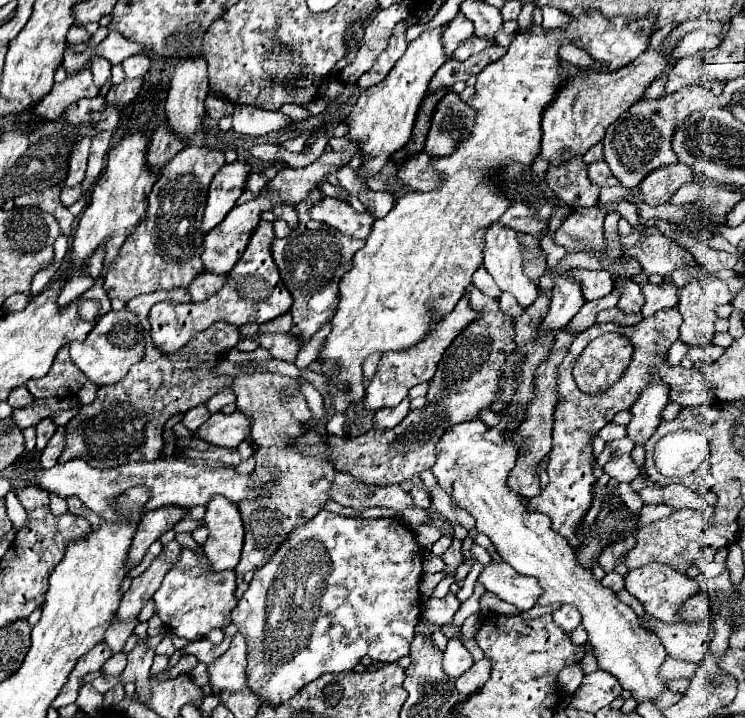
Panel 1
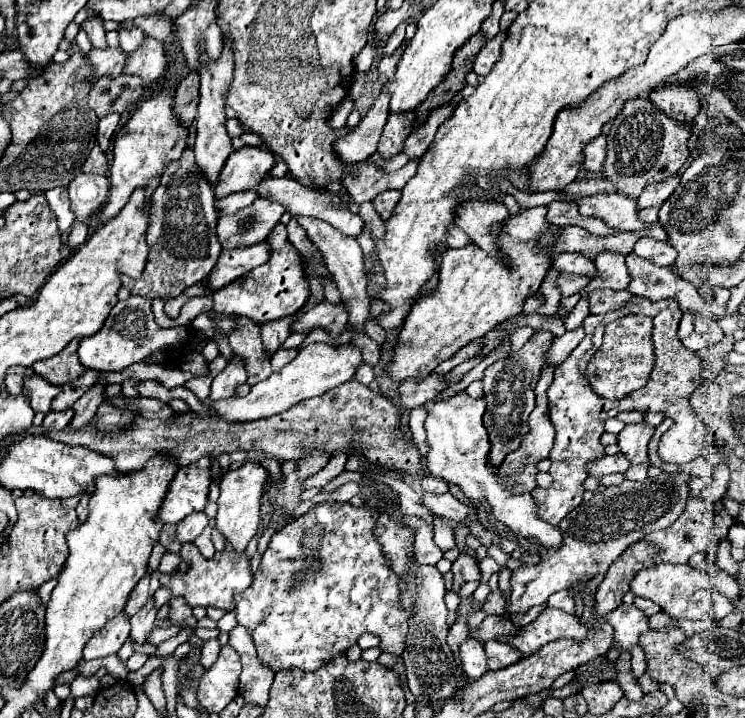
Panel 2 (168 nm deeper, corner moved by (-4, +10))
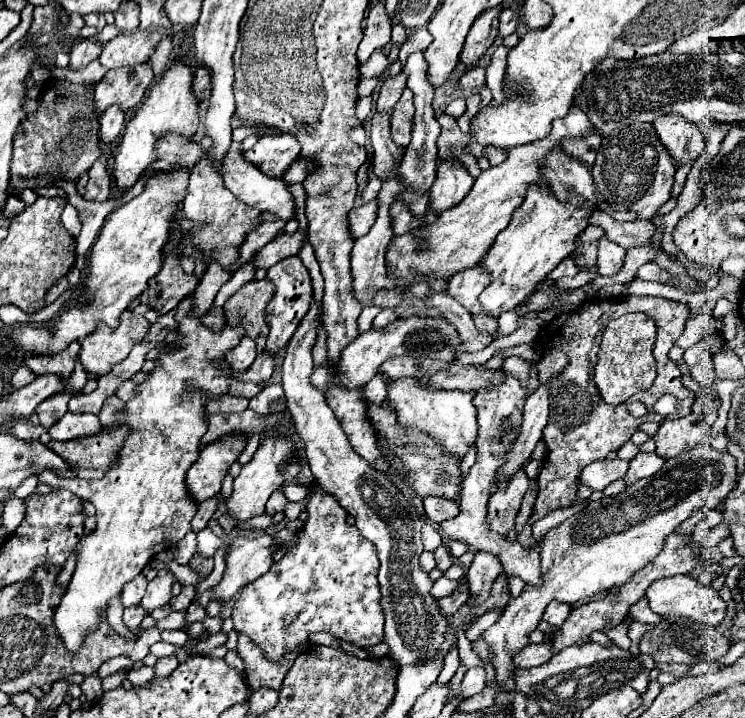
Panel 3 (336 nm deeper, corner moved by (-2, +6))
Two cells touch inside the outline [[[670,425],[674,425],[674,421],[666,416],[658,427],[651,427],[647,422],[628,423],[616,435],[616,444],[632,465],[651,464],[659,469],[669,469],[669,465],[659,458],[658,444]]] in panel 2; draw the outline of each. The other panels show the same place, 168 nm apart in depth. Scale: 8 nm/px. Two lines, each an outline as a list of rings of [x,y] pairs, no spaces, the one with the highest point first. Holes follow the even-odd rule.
[[[665,416],[660,425],[655,428],[655,433],[653,433],[648,443],[649,464],[654,465],[659,469],[669,469],[669,465],[664,463],[664,461],[659,458],[658,444],[660,444],[660,439],[662,439],[663,434],[666,433],[666,430],[668,430],[670,425],[674,425],[674,421],[671,418]]]
[[[647,422],[628,423],[623,431],[616,435],[616,444],[626,455],[632,465],[649,465],[648,443],[656,427],[647,425]]]

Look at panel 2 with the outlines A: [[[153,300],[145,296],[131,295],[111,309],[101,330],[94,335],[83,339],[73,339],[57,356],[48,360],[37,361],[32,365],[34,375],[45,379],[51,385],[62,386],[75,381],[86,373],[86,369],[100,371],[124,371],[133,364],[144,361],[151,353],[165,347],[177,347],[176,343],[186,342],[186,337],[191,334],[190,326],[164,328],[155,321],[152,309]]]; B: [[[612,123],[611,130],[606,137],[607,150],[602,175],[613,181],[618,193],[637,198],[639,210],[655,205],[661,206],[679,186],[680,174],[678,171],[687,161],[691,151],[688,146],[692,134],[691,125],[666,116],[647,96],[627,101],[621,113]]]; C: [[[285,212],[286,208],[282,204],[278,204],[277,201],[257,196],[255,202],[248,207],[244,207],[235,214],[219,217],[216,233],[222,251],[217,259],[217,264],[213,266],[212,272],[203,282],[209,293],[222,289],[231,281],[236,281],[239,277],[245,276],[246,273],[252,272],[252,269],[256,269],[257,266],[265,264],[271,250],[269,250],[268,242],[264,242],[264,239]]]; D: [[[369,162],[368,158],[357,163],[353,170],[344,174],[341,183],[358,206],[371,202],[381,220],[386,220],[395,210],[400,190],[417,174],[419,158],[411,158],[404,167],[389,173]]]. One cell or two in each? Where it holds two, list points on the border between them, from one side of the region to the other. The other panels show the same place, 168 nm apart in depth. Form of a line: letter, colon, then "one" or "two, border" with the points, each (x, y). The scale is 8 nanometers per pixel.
A: two, border (80, 340), (76, 353), (78, 360), (86, 368)
B: two, border (677, 173), (675, 172), (663, 179), (648, 183), (637, 198)
C: two, border (263, 242), (258, 241), (244, 248), (222, 250)
D: two, border (399, 190), (394, 188), (385, 189), (369, 201)

